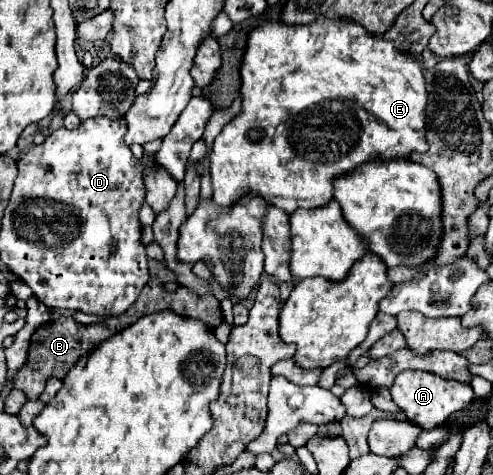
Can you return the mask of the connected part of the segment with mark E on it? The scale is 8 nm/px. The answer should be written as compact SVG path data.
M318 18L310 24L286 24L286 22L274 22L266 20L260 26L252 28L248 32L242 66L240 66L240 96L242 96L242 110L236 118L232 118L222 132L216 136L214 146L210 150L210 162L212 162L212 198L218 206L232 206L246 192L256 192L264 200L272 202L274 206L286 210L292 214L296 208L316 208L326 204L332 198L332 180L352 172L356 166L372 160L372 158L408 158L412 152L426 152L428 144L424 140L424 108L428 102L426 92L426 80L422 74L422 66L418 60L414 60L406 50L402 50L396 42L384 40L382 36L374 36L368 30L364 30L358 22L352 22L348 18L336 20L336 18Z

